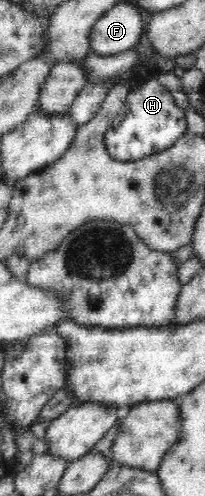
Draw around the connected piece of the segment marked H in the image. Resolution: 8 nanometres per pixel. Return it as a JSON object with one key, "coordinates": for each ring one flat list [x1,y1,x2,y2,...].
{"coordinates":[[155,78,145,81,139,88,128,93,125,106,112,119,104,144,113,160,137,161,163,152,174,145,186,132,185,109,177,107,173,95]]}

